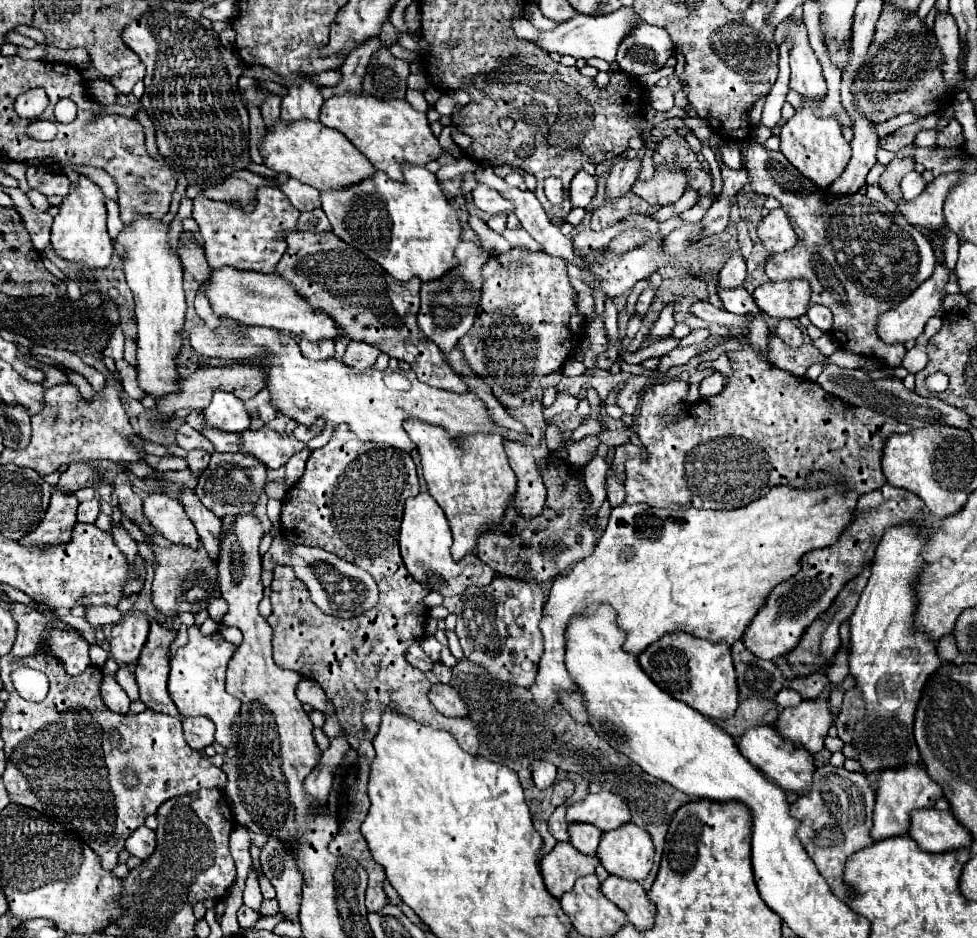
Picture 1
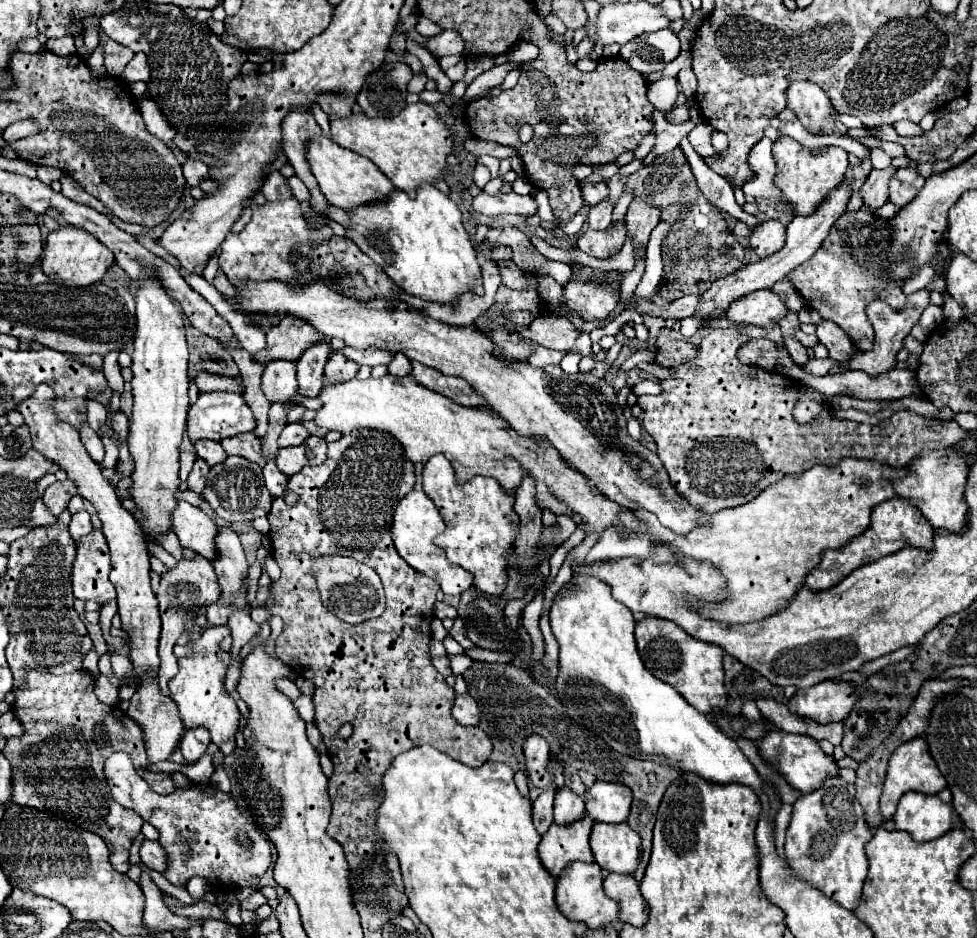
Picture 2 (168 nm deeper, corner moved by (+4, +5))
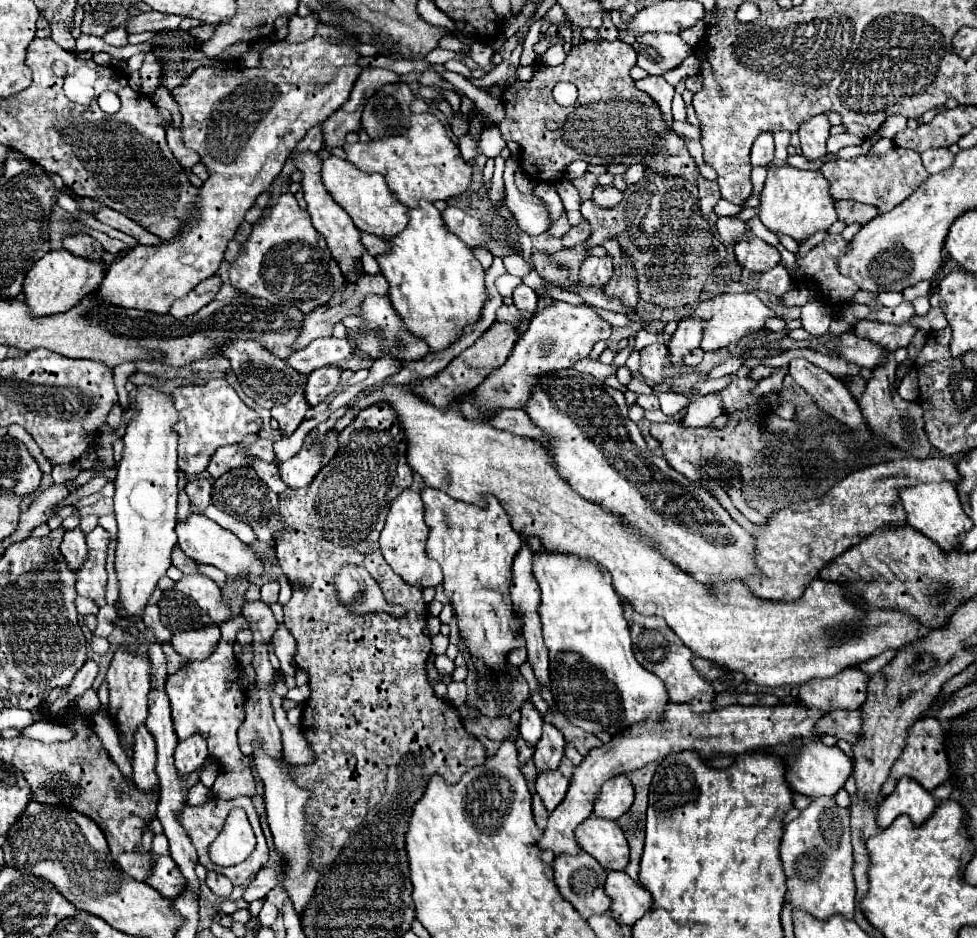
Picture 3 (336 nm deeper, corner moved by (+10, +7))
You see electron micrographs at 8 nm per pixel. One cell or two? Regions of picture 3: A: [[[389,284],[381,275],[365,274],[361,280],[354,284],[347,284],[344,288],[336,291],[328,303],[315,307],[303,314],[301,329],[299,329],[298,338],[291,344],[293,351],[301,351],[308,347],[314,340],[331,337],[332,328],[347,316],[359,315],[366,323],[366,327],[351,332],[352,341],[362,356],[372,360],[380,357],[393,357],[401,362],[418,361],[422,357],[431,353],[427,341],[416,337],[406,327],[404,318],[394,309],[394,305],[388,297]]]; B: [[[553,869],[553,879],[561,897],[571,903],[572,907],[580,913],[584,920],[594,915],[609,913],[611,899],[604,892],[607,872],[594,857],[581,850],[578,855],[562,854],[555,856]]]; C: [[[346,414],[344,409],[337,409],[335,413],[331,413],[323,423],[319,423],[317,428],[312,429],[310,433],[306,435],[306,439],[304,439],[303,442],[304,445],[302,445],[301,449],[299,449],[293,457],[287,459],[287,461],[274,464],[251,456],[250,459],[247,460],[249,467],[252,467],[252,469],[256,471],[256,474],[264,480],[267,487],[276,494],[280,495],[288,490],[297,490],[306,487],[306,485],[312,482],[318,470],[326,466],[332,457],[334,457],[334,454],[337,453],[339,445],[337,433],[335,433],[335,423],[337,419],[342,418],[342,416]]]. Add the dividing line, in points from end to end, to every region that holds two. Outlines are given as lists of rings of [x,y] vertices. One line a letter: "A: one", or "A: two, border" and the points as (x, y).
A: two, border (387, 295), (368, 293), (358, 304), (359, 314)
B: one
C: two, border (277, 464), (278, 476), (289, 489)

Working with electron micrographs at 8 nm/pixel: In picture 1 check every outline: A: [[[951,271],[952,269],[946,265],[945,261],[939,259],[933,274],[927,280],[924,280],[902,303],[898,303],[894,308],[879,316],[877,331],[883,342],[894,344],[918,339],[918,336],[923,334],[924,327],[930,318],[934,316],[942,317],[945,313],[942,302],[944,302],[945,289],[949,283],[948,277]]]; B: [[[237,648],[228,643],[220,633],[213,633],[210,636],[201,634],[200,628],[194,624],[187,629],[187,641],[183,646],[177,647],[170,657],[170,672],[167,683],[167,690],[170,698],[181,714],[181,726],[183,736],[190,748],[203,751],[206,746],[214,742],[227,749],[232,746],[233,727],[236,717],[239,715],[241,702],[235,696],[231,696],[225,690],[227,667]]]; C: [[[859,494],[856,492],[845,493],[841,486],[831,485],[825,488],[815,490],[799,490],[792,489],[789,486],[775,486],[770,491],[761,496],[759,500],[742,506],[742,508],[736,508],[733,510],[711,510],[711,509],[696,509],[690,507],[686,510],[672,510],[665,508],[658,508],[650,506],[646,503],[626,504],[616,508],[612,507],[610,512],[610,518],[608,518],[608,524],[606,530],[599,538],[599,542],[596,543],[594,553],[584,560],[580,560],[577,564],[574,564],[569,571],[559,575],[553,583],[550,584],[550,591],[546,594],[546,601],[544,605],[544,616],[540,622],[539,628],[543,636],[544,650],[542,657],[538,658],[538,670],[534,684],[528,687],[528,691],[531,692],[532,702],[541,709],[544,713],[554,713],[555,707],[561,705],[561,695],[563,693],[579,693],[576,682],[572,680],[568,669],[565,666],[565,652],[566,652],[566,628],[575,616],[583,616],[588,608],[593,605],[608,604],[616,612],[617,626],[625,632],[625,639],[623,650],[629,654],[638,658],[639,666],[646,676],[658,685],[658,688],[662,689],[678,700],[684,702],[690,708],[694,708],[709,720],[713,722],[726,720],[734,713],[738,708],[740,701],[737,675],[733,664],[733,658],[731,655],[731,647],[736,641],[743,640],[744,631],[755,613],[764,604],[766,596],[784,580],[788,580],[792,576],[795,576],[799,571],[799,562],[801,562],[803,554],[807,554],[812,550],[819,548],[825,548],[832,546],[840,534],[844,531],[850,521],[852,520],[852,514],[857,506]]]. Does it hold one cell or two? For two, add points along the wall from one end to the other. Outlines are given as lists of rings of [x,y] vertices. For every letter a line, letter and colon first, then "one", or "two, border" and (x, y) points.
A: one
B: two, border (182, 718), (185, 715), (205, 715), (214, 724), (215, 741)
C: two, border (730, 647), (723, 640), (712, 641), (693, 633), (673, 631), (651, 643), (638, 657)

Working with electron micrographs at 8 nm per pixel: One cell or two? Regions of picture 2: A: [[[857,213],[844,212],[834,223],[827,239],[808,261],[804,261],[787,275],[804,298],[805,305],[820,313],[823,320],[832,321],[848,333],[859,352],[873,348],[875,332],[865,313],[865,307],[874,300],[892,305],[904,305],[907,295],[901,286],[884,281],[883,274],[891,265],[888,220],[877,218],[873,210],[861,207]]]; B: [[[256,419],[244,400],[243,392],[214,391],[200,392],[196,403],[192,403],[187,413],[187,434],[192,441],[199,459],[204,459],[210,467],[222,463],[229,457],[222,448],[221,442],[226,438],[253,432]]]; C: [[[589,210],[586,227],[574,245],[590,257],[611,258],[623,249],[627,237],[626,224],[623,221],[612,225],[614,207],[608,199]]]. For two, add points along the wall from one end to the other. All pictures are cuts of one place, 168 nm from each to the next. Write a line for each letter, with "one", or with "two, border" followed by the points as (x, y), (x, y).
A: one
B: two, border (220, 442), (203, 438), (193, 444)
C: two, border (611, 224), (606, 229), (585, 229)

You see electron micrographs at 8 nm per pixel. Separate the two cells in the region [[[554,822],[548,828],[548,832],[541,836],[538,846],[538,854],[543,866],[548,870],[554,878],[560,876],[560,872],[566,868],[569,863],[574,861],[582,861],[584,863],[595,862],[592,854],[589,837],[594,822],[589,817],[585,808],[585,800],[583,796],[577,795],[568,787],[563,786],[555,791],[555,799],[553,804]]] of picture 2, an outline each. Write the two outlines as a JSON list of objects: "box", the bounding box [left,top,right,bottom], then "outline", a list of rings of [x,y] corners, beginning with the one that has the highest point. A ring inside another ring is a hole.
[{"box":[553,786,586,826],"outline":[[[565,786],[556,789],[553,804],[554,823],[567,826],[583,818],[584,812],[586,808],[583,796],[577,795],[575,791]]]},{"box":[538,812,595,878],"outline":[[[584,812],[583,818],[567,826],[553,822],[548,832],[541,836],[538,846],[540,861],[554,878],[558,878],[560,872],[574,861],[595,862],[589,842],[594,822]]]}]

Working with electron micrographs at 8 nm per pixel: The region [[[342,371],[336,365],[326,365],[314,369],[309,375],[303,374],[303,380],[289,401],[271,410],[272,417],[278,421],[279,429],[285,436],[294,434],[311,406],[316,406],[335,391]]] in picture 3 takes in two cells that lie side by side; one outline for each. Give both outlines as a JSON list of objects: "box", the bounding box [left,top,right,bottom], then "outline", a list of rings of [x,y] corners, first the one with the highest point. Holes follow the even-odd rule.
[{"box":[305,365,342,406],"outline":[[[326,365],[311,371],[305,386],[306,402],[310,406],[316,406],[324,401],[327,395],[334,392],[336,386],[339,385],[342,371],[336,365]]]},{"box":[271,374,311,436],"outline":[[[303,374],[303,380],[299,382],[294,395],[291,395],[288,402],[275,406],[271,412],[272,417],[278,421],[279,429],[285,436],[294,434],[295,429],[305,420],[306,411],[311,408],[306,402],[305,386],[308,379],[307,374]]]}]

